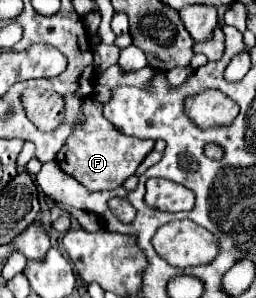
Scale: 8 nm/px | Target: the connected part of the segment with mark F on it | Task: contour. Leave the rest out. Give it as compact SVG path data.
M88 97L82 101L82 113L84 119L76 123L76 127L72 127L70 137L56 155L56 163L90 191L116 189L130 175L136 173L138 165L154 149L154 141L142 141L138 137L124 135L114 123L104 117L102 103L96 97Z

